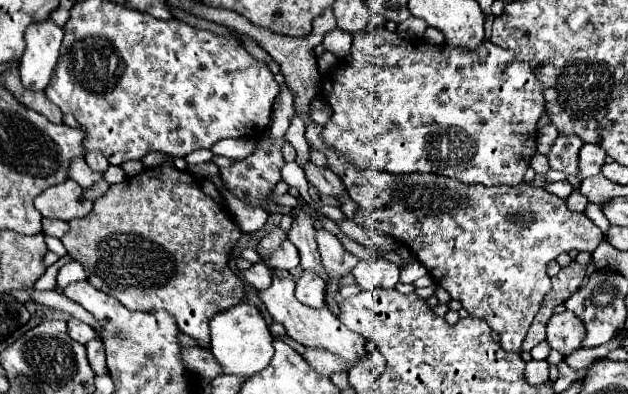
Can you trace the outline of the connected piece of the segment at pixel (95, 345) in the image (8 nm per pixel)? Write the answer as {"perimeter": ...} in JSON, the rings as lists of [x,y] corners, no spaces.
{"perimeter":[[[100,339],[88,341],[86,351],[88,351],[88,361],[90,361],[94,373],[96,373],[96,375],[106,373],[106,361],[104,361],[104,347],[102,347],[102,341],[100,341]]]}

